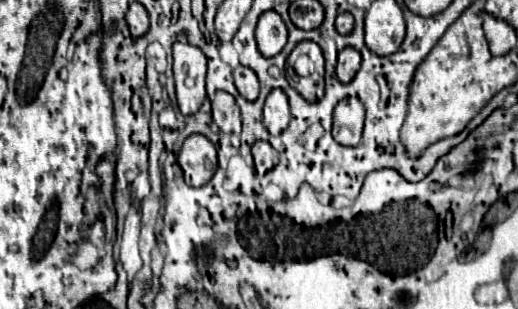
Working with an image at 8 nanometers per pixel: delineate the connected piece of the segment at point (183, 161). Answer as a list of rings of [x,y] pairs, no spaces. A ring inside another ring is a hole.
[[[192,134],[184,140],[178,154],[178,164],[184,170],[188,186],[204,186],[216,172],[216,146],[202,134]]]

